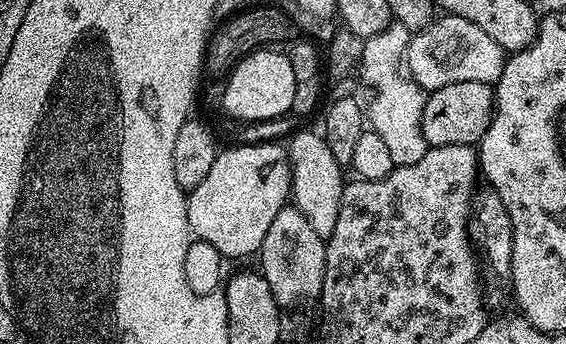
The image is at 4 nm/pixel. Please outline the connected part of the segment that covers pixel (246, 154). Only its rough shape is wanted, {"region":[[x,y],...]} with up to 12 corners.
{"region":[[279,145],[216,152],[187,228],[224,259],[258,254],[291,195]]}

